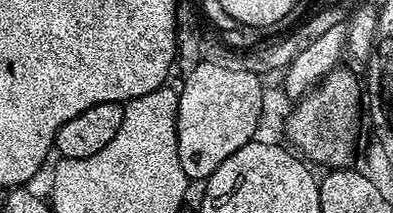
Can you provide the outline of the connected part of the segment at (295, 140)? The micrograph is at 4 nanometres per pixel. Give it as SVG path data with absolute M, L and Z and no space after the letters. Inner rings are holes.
M345 66L332 68L321 83L315 85L294 104L297 105L294 106L293 113L285 120L284 139L306 161L314 165L329 164L325 166L330 169L352 165L353 155L357 152L357 127L360 126L361 120L363 124L362 81L356 80Z

